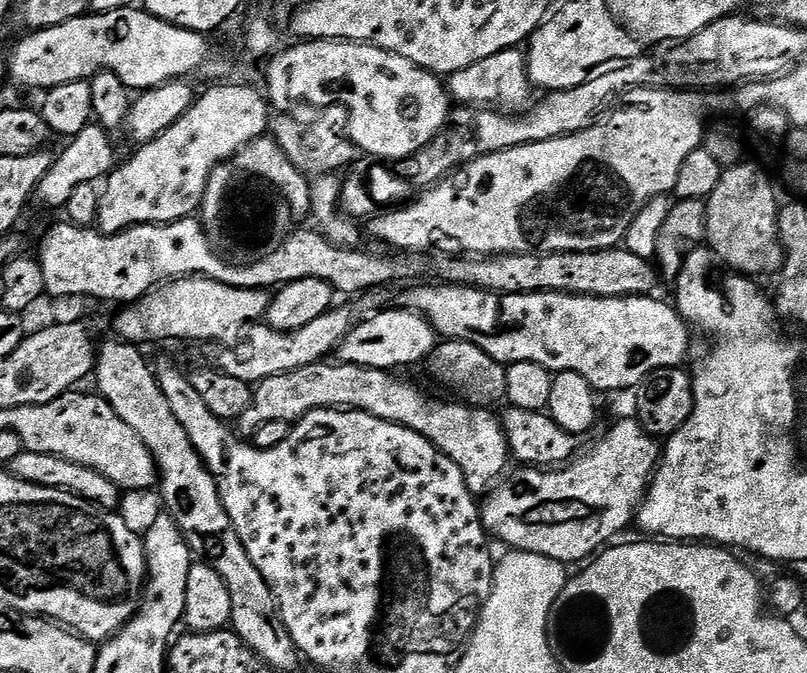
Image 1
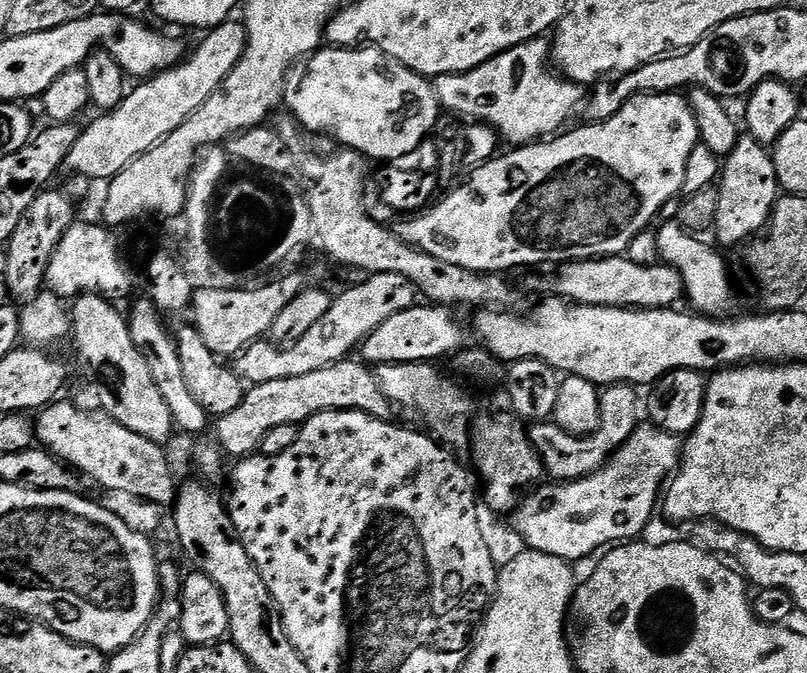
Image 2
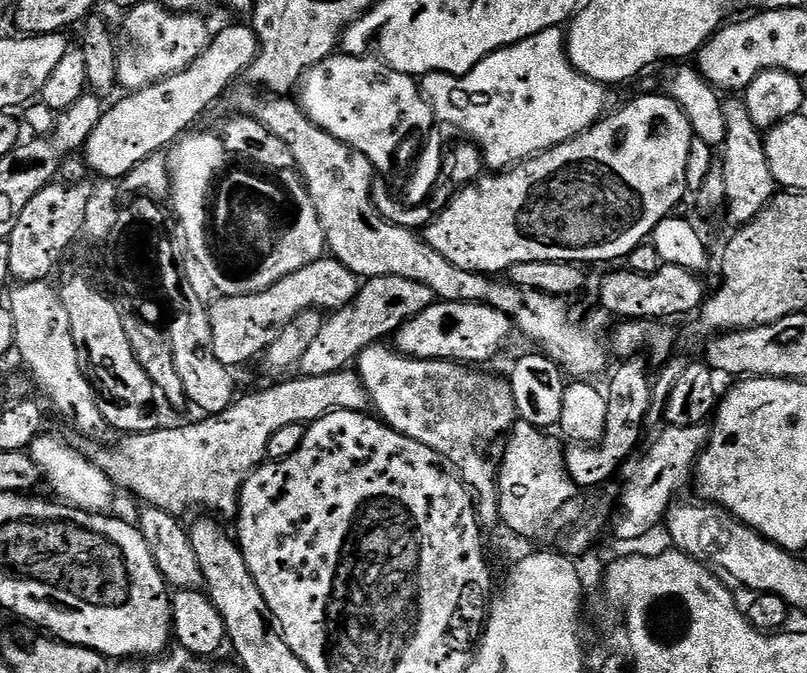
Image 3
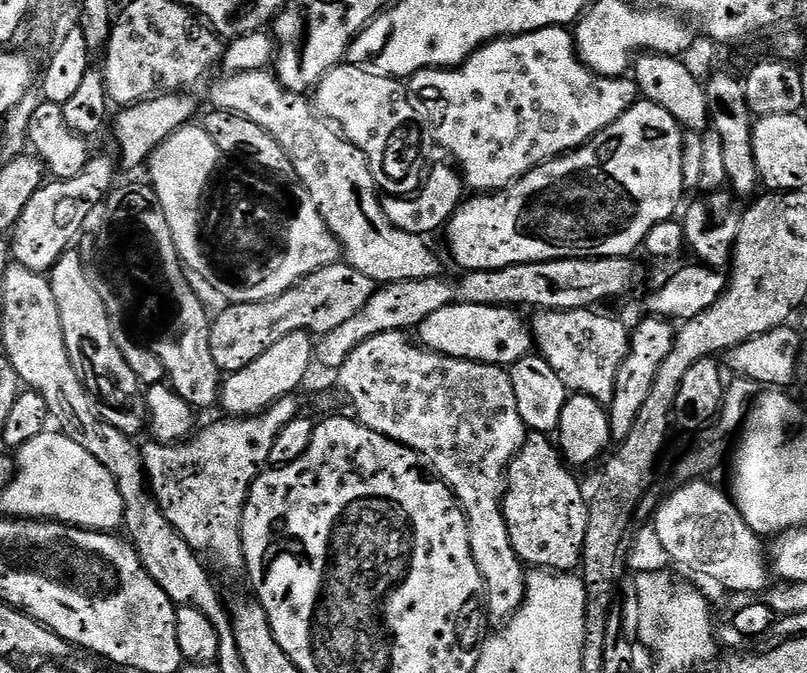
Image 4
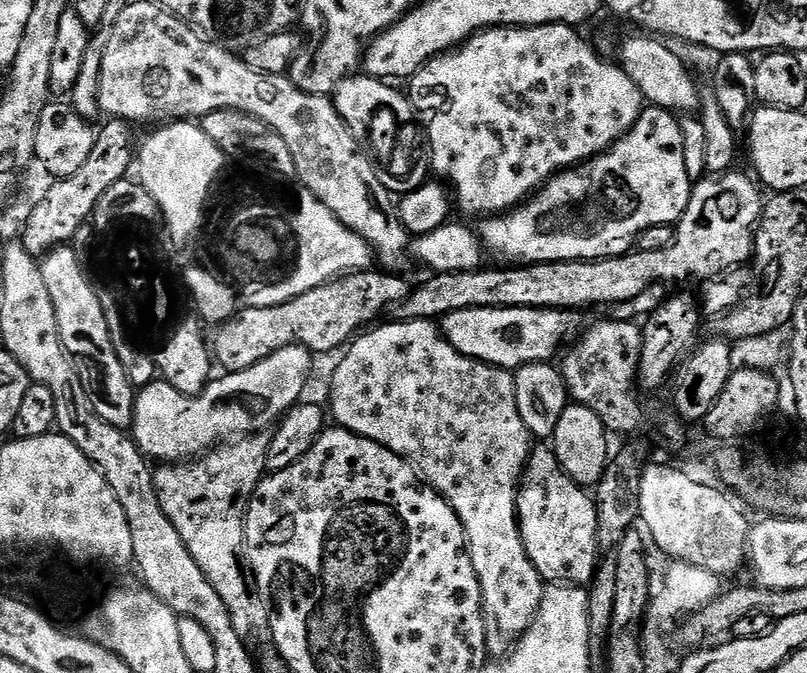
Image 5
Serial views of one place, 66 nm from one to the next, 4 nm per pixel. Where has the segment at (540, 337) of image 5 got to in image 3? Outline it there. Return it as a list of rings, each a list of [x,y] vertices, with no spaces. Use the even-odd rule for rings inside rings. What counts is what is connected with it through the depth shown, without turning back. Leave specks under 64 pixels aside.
[[[437,302],[422,314],[410,318],[394,333],[394,347],[402,356],[413,356],[416,360],[455,360],[469,366],[484,366],[504,348],[504,343],[514,336],[514,325],[510,317],[485,304],[449,304]]]

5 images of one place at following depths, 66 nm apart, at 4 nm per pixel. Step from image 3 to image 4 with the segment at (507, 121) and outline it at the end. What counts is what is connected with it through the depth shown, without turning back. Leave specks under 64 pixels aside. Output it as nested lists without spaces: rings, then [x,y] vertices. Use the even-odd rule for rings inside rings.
[[[564,26],[543,28],[533,32],[524,32],[521,36],[509,36],[503,40],[493,40],[491,44],[479,48],[469,60],[465,60],[458,68],[424,68],[421,72],[417,72],[415,76],[411,77],[410,88],[415,95],[417,92],[426,103],[432,104],[433,110],[436,111],[435,143],[437,140],[457,160],[452,159],[458,165],[465,185],[476,194],[503,192],[512,184],[517,184],[523,176],[530,174],[539,164],[545,164],[547,160],[553,160],[556,156],[565,156],[567,152],[572,152],[575,148],[581,148],[589,140],[593,140],[599,132],[606,130],[606,126],[613,124],[623,112],[630,110],[638,99],[635,79],[599,76],[598,73],[590,71],[576,53],[573,33]]]

